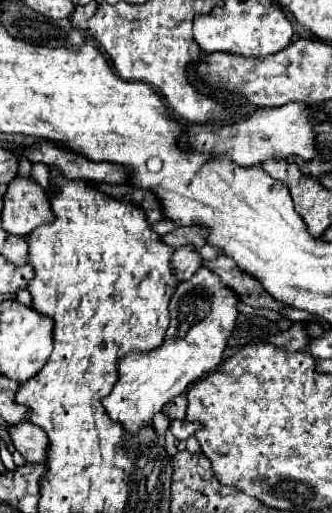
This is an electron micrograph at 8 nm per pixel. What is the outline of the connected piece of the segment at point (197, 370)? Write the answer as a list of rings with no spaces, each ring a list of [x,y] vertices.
[[[206,265],[200,267],[198,273],[192,275],[192,279],[180,283],[170,299],[170,327],[166,331],[164,343],[152,351],[144,351],[144,353],[132,351],[120,359],[118,383],[114,385],[110,395],[102,399],[102,407],[106,409],[108,417],[120,423],[124,431],[130,435],[138,435],[142,429],[150,427],[154,415],[160,413],[160,409],[170,399],[184,393],[190,383],[194,383],[196,379],[200,379],[202,375],[206,375],[208,371],[216,369],[222,363],[222,353],[228,347],[228,339],[236,327],[238,303],[240,303],[240,297],[228,285],[224,285],[220,277],[216,277],[216,273],[212,273]]]

